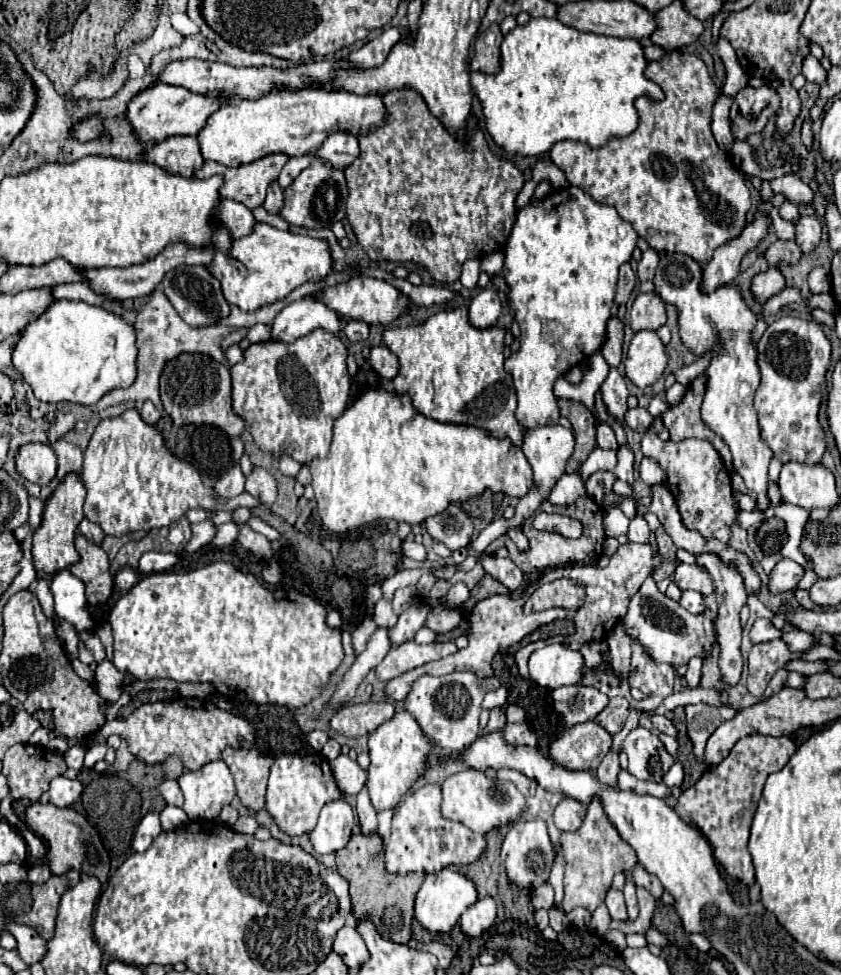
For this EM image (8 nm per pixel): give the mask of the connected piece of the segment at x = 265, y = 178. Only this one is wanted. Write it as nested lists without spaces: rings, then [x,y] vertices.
[[[268,154],[266,158],[238,168],[228,168],[216,162],[204,162],[204,166],[196,170],[194,178],[210,178],[214,174],[220,174],[224,178],[224,184],[218,192],[220,198],[230,198],[234,202],[244,204],[246,208],[256,208],[264,204],[268,184],[278,178],[286,162],[286,154]]]

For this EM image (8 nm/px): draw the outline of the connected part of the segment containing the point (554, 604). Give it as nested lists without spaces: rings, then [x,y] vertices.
[[[558,578],[554,582],[542,584],[524,604],[524,614],[542,612],[548,608],[566,608],[580,610],[586,598],[586,590],[582,584],[570,582],[568,578]]]

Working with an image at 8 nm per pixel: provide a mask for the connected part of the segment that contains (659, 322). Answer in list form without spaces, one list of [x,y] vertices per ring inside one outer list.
[[[638,294],[630,310],[630,328],[640,330],[658,330],[666,324],[666,304],[658,294]]]

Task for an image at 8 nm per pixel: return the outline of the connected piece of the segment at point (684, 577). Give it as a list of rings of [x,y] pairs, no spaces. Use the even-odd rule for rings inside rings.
[[[678,564],[674,572],[674,580],[680,590],[696,590],[702,596],[714,592],[714,582],[708,572],[700,570],[696,564]]]

